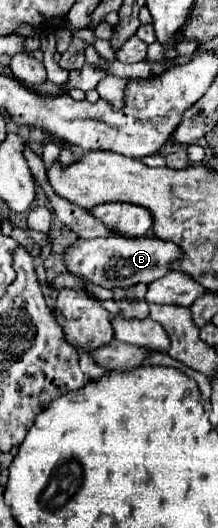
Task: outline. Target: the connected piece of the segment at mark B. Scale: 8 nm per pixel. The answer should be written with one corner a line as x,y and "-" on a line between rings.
104,237
104,239
76,239
64,249
64,265
76,275
84,277
94,285
116,289
116,287
132,287
138,283
150,285
152,281
164,277
170,271
174,259
180,257
180,249
170,241
160,241
156,237

